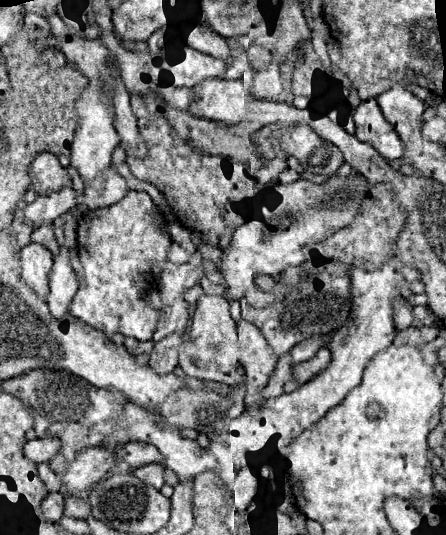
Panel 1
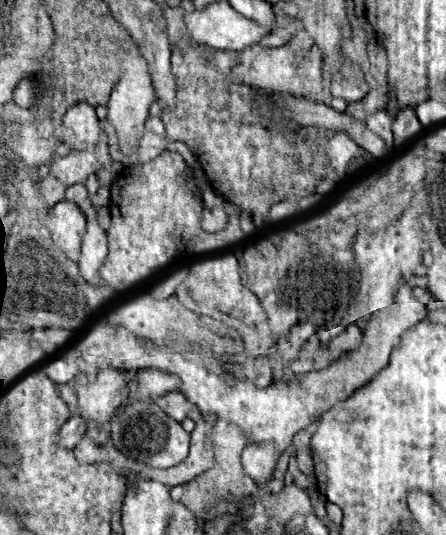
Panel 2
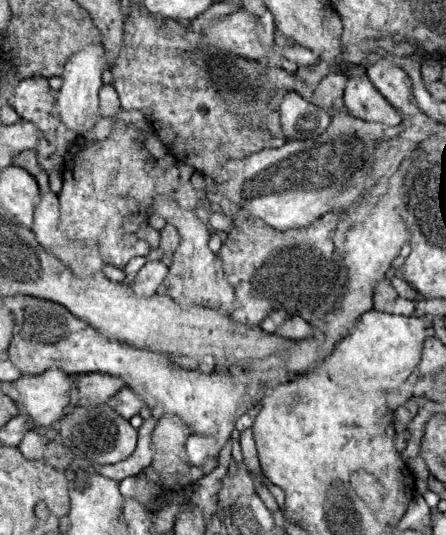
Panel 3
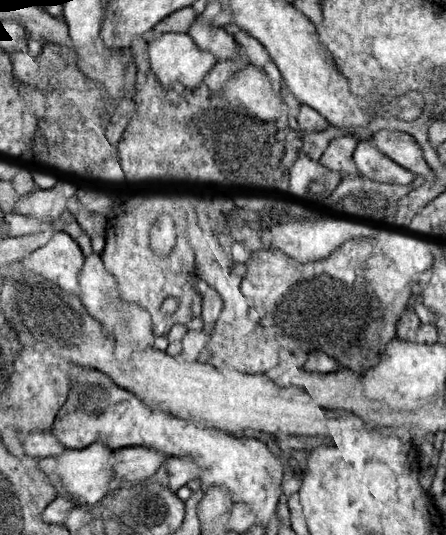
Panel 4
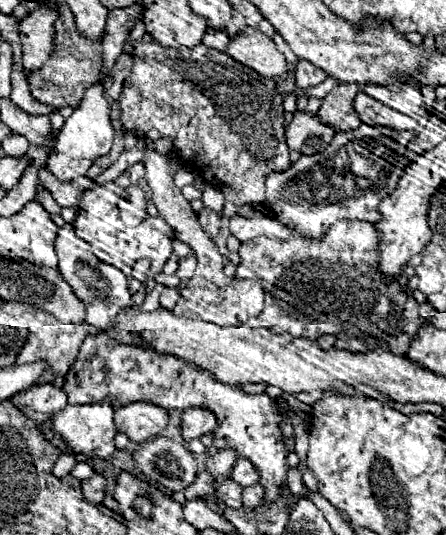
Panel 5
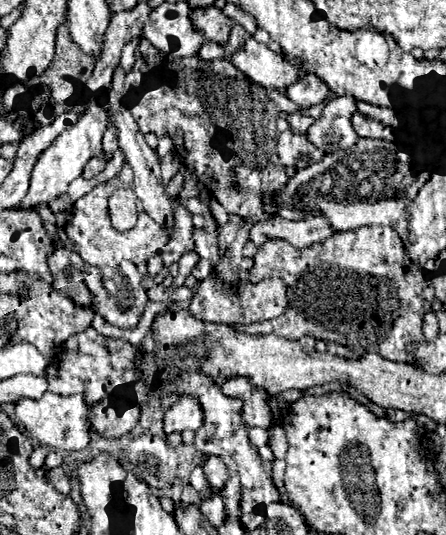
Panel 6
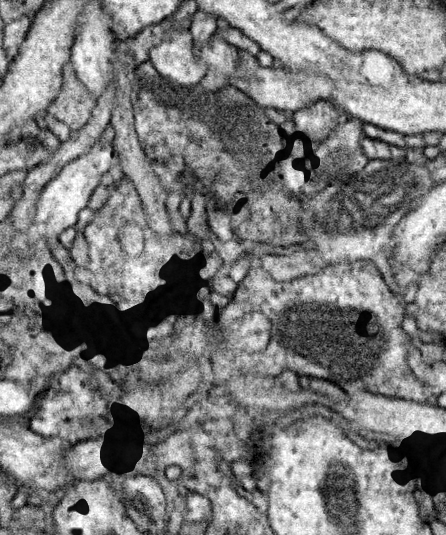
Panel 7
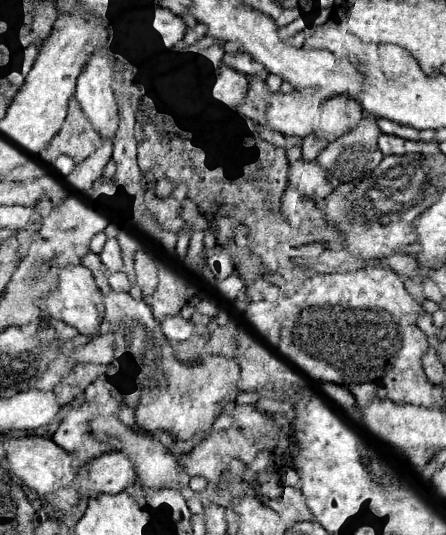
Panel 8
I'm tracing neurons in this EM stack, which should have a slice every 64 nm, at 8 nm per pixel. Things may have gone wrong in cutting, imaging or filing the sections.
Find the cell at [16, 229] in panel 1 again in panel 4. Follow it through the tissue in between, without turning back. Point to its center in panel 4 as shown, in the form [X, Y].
[15, 226]

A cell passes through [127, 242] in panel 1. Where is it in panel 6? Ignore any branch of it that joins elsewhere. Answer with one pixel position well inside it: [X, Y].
[90, 228]

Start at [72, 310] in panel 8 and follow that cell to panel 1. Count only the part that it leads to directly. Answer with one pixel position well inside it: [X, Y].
[37, 260]

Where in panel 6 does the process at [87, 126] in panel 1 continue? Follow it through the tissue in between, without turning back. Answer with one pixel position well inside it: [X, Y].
[67, 156]

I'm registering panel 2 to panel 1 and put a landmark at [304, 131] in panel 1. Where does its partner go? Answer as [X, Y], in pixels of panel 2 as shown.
[342, 137]

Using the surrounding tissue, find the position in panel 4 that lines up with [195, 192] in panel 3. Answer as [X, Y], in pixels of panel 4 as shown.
[216, 215]

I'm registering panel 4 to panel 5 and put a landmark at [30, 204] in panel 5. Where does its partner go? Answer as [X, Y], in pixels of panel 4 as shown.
[58, 237]

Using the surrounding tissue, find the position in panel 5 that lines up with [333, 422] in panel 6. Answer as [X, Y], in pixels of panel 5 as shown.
[354, 419]

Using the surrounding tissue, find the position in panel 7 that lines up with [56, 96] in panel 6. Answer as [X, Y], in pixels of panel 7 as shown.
[63, 125]

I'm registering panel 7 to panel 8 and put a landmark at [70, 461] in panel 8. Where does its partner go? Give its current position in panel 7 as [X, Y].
[47, 448]

